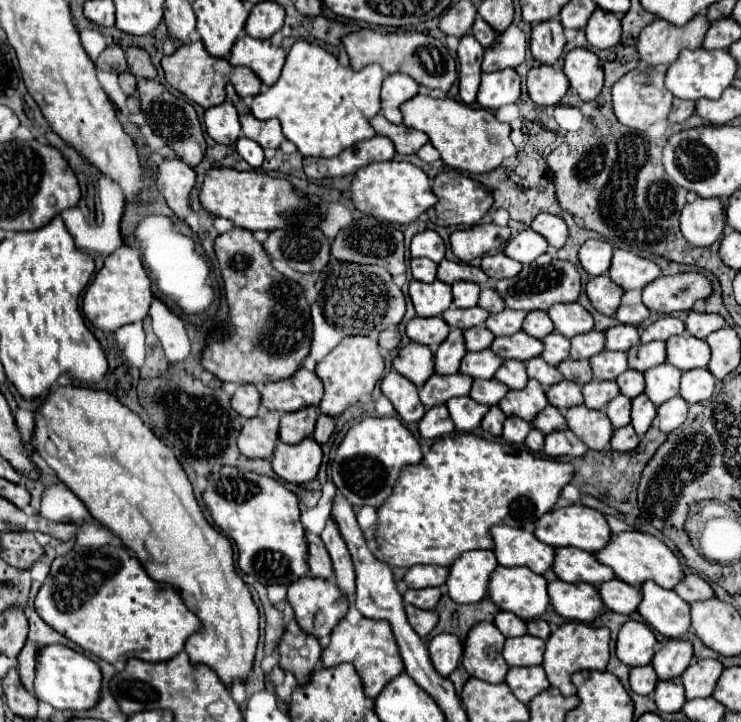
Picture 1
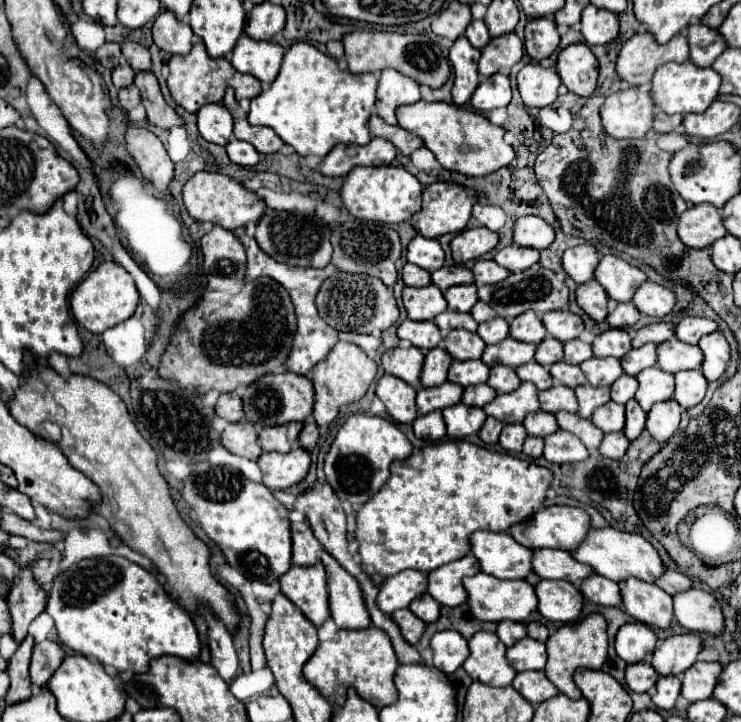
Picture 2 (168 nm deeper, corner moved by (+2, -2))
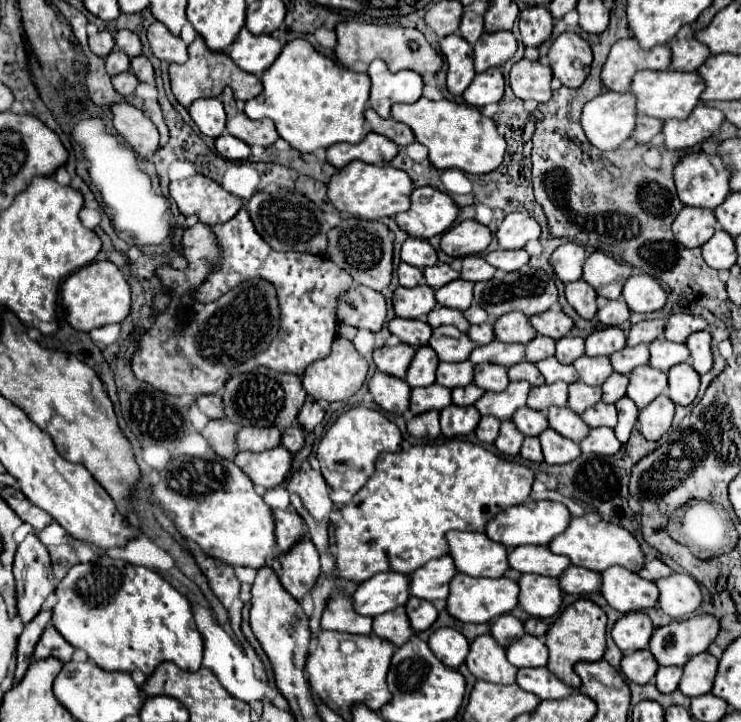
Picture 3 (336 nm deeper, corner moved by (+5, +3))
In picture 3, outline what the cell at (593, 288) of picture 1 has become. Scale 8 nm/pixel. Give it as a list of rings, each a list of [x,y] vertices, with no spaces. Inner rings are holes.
[[[573,281],[573,283],[567,283],[565,285],[565,297],[567,297],[567,303],[583,317],[583,319],[593,319],[595,313],[597,313],[597,305],[595,305],[595,291],[583,281]]]

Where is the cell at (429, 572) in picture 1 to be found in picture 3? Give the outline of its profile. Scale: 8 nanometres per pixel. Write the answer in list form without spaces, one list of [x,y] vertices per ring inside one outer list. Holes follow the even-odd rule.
[[[377,573],[359,583],[353,593],[353,609],[359,615],[381,615],[389,609],[405,605],[409,599],[409,577],[403,573]]]

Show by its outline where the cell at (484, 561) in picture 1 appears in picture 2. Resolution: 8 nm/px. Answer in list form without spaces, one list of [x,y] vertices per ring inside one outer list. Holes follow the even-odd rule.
[[[470,554],[448,562],[428,574],[428,592],[436,598],[436,602],[444,606],[460,606],[466,602],[466,590],[462,578],[474,576],[480,572],[480,562]]]

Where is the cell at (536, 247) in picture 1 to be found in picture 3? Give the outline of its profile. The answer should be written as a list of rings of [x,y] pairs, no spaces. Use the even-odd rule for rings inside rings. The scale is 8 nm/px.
[[[497,249],[493,253],[487,253],[485,261],[489,265],[493,265],[495,269],[501,269],[505,273],[517,271],[521,267],[527,265],[529,261],[529,253],[525,249],[517,249],[517,251],[505,251],[505,249]]]

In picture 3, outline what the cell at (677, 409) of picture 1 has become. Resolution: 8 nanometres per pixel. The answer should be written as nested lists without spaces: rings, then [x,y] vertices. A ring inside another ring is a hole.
[[[667,395],[657,397],[657,401],[653,401],[653,405],[647,405],[639,413],[641,415],[641,423],[639,423],[641,435],[649,441],[657,441],[671,427],[673,413],[675,413],[673,401]]]

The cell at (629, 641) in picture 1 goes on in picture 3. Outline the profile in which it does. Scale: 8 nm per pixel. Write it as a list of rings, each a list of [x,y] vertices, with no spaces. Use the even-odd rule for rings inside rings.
[[[635,611],[635,613],[623,615],[615,623],[611,637],[623,653],[633,653],[639,649],[647,649],[653,629],[655,627],[653,627],[649,615],[643,611]]]

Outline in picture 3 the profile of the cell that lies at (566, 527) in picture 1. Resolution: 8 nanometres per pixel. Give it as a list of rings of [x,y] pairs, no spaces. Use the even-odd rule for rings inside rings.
[[[525,501],[523,505],[509,507],[497,513],[487,525],[485,535],[491,541],[497,541],[505,547],[519,547],[519,545],[549,545],[549,541],[559,535],[569,525],[571,513],[563,503],[557,501]]]

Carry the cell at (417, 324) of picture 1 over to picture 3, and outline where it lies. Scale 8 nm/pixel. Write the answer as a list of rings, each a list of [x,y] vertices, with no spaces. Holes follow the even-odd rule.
[[[395,317],[393,321],[389,321],[389,331],[393,335],[397,335],[401,339],[401,343],[407,345],[427,345],[429,337],[431,337],[431,327],[425,321],[419,319],[401,319]]]

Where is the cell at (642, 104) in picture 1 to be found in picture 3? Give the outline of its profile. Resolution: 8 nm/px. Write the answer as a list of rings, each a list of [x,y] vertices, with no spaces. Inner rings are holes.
[[[603,91],[581,113],[581,127],[589,143],[601,151],[613,151],[635,129],[635,97],[631,93]]]

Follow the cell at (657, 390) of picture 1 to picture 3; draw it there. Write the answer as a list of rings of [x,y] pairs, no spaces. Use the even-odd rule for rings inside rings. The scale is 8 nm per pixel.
[[[643,365],[643,367],[637,367],[629,373],[627,397],[633,399],[639,409],[649,405],[665,389],[667,389],[667,375],[659,369]]]

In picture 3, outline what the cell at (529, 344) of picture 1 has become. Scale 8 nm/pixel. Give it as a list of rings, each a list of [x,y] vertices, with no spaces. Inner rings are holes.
[[[491,341],[489,345],[475,347],[469,361],[471,363],[497,363],[503,367],[511,367],[519,361],[525,359],[525,345],[521,343],[501,343],[501,341]]]

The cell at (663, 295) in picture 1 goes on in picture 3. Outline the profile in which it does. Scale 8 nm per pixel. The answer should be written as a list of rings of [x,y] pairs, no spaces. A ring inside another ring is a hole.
[[[631,275],[623,287],[623,299],[635,313],[653,313],[665,305],[665,291],[649,275]]]

